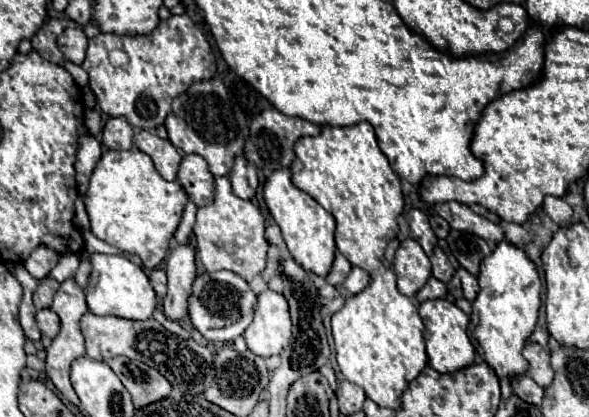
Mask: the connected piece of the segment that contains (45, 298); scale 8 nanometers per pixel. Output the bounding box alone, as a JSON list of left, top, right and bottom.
[33,279,59,309]

